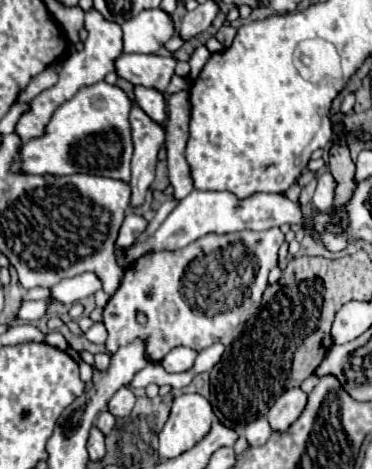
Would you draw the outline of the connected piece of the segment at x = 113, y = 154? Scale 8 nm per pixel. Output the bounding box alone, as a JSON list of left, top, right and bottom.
[21,81,133,181]

